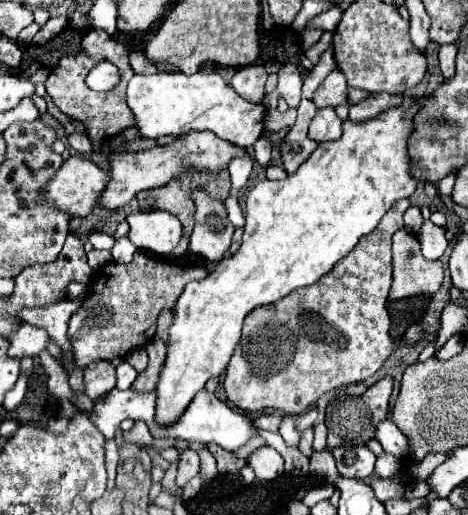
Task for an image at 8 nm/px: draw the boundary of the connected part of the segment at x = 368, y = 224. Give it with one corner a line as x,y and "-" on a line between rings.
403,96
403,104
385,110
383,114
367,122
343,122
343,136
333,142
321,142
317,150
299,166
295,174
287,174
283,180
261,180
249,192
245,200
245,232
241,248
231,256
215,264
215,270
199,282
189,282
173,310
173,326
169,330
167,362
161,370
157,392
157,422
173,424
189,406
193,396
213,376
221,376
229,364
229,358
239,344
241,326
245,316
265,304
273,304
297,288
315,284
327,274
335,262
349,254
357,242
373,232
393,202
409,198
419,180
411,174
411,158
407,142
413,132
413,118
421,110
417,98

